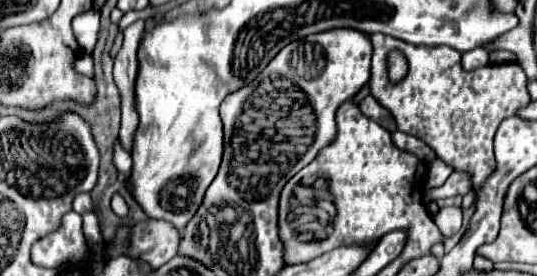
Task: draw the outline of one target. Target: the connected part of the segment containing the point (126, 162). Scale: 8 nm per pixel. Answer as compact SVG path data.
M115 140L115 152L113 152L113 164L119 172L123 172L125 176L131 170L131 154L121 146L119 140Z

